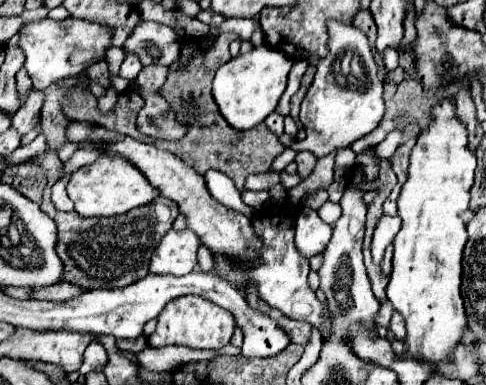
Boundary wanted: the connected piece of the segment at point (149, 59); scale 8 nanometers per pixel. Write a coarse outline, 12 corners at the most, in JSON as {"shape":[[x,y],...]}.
{"shape":[[142,20],[124,48],[142,66],[172,66],[180,36]]}

